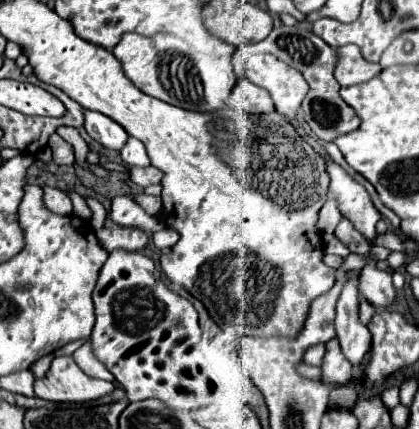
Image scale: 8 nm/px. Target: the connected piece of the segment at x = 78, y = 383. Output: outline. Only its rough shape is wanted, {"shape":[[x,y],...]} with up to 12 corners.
{"shape":[[55,356],[35,382],[49,402],[89,402],[113,382],[87,376],[71,356]]}

